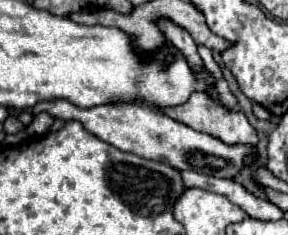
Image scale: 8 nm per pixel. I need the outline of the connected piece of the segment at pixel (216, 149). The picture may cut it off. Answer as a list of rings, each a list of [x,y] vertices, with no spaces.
[[[54,99],[54,101],[42,101],[36,107],[33,107],[32,114],[50,113],[52,117],[70,121],[76,119],[80,121],[92,135],[96,135],[98,139],[118,147],[120,151],[128,151],[134,153],[138,157],[144,159],[152,159],[152,161],[162,161],[174,169],[190,169],[190,171],[198,171],[204,175],[212,175],[212,177],[222,177],[222,179],[234,179],[244,167],[246,167],[246,157],[254,155],[258,159],[258,151],[252,145],[228,145],[212,135],[206,133],[198,133],[192,127],[178,123],[174,119],[170,119],[168,115],[154,111],[146,105],[132,105],[132,103],[118,103],[118,105],[98,105],[92,109],[80,109],[64,99]]]

